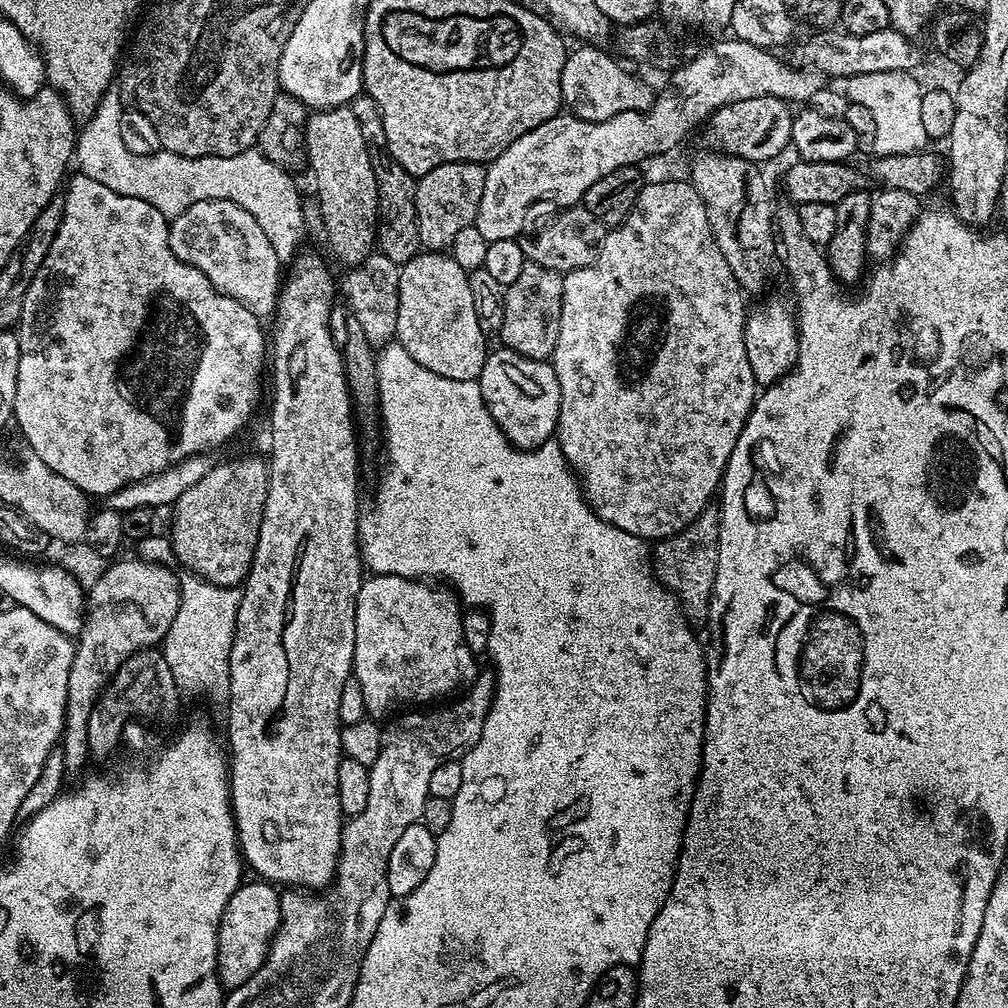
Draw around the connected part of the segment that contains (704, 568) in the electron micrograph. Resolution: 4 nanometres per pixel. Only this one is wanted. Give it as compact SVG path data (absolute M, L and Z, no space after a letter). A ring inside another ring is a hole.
M705 510L695 522L688 524L678 534L659 541L655 548L650 568L656 579L676 594L676 599L683 604L684 611L689 617L703 617L712 599L712 587L716 577L716 563L720 549L719 511Z

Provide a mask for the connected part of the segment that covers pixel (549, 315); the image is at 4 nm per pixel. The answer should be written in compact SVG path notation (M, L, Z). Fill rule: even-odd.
M525 262L522 274L504 290L504 313L499 343L523 356L548 360L554 347L554 325L560 314L563 275L533 262Z

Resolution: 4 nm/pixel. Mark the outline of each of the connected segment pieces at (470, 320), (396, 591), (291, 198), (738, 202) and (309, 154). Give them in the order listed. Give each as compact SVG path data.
M421 250L410 262L400 265L400 281L398 282L398 326L395 339L426 370L434 370L434 374L442 374L442 378L455 380L479 381L480 371L490 351L484 345L486 334L482 326L478 326L478 314L474 314L474 298L470 294L468 273L454 262L454 258L444 250Z
M372 574L360 585L354 614L352 676L362 686L362 698L373 717L381 718L391 708L431 705L439 696L459 693L478 675L477 657L464 640L457 593L451 587L435 588L432 584L423 579Z
M109 90L98 102L94 114L83 121L84 128L82 124L74 149L75 163L80 163L79 171L83 175L94 178L94 182L102 182L102 186L110 186L110 190L123 196L142 198L142 202L150 202L154 210L169 218L181 216L187 208L194 206L194 202L229 200L254 214L280 261L291 261L301 251L304 204L300 201L300 192L288 177L289 173L270 162L259 147L248 148L242 154L233 156L198 158L163 150L154 154L130 154L122 143L125 107L119 91Z
M719 150L711 151L691 161L692 189L700 195L706 206L718 250L722 250L722 258L726 258L741 289L748 294L760 292L776 264L778 268L778 236L774 231L772 192L753 161Z
M352 107L321 108L313 111L304 124L303 151L306 153L306 164L308 160L313 174L316 175L316 200L320 203L320 220L324 223L324 232L328 235L328 244L332 247L333 254L342 263L348 264L347 266L361 264L374 252L380 203L372 154L366 138L362 138L362 126L358 126L358 118L354 118Z

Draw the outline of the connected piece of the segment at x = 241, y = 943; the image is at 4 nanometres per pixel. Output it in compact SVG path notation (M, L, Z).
M259 878L241 883L230 894L226 910L222 910L222 922L218 926L218 950L216 951L216 975L221 985L231 990L250 982L268 956L268 947L276 937L280 925L280 892L271 883Z

